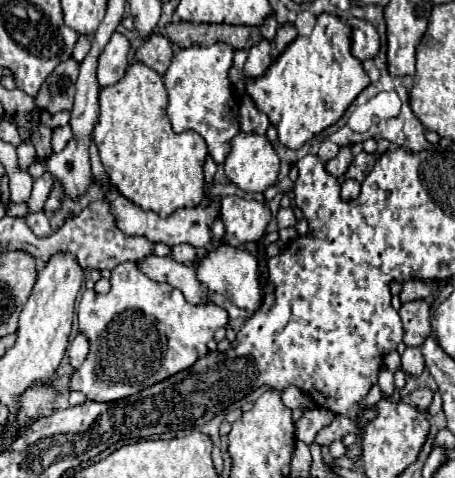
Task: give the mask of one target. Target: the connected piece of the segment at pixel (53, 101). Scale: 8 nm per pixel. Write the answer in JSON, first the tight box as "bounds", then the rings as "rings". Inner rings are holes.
{"bounds":[36,58,80,114],"rings":[[[68,58],[60,62],[48,80],[42,84],[36,104],[42,110],[48,110],[50,114],[56,114],[60,110],[70,110],[74,104],[74,92],[76,92],[76,78],[78,78],[80,64],[74,58]]]}

